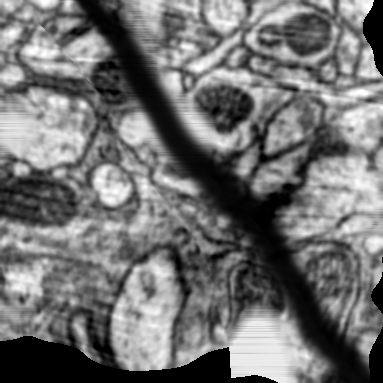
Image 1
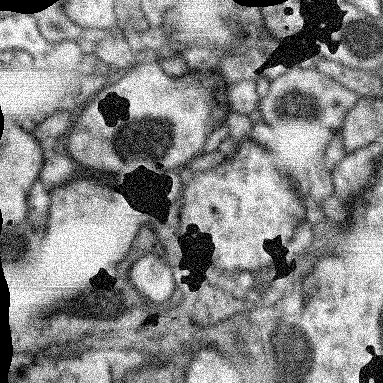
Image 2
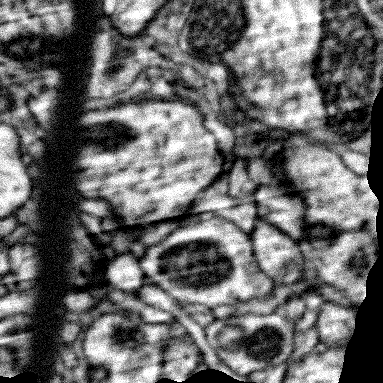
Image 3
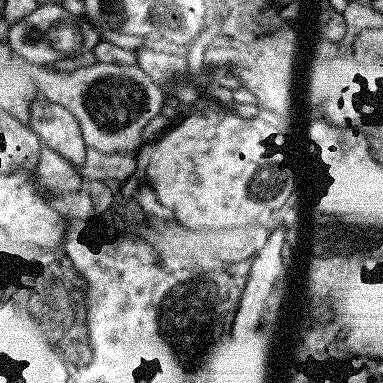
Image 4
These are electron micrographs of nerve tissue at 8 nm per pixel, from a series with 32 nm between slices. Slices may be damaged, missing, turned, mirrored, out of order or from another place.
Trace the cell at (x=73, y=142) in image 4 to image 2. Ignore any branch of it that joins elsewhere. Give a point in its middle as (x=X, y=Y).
(x=369, y=117)

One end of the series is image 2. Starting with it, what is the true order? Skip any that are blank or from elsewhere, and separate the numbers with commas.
2, 1, 3, 4

